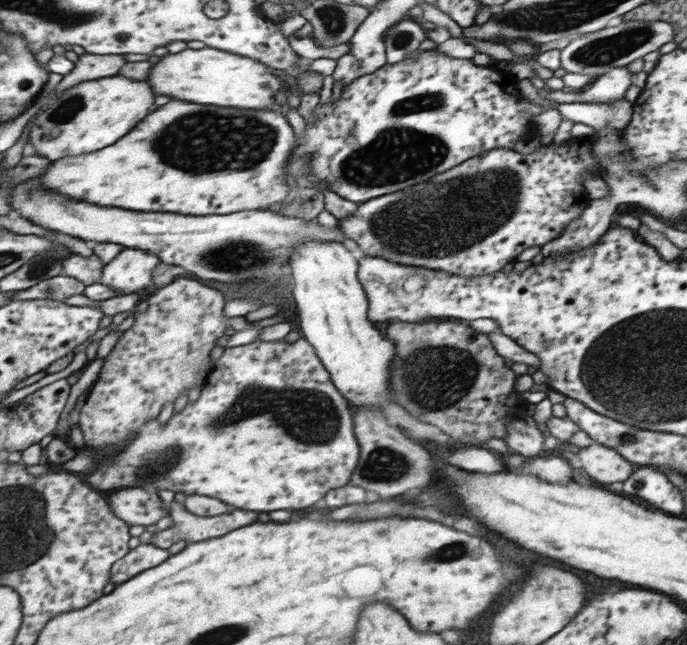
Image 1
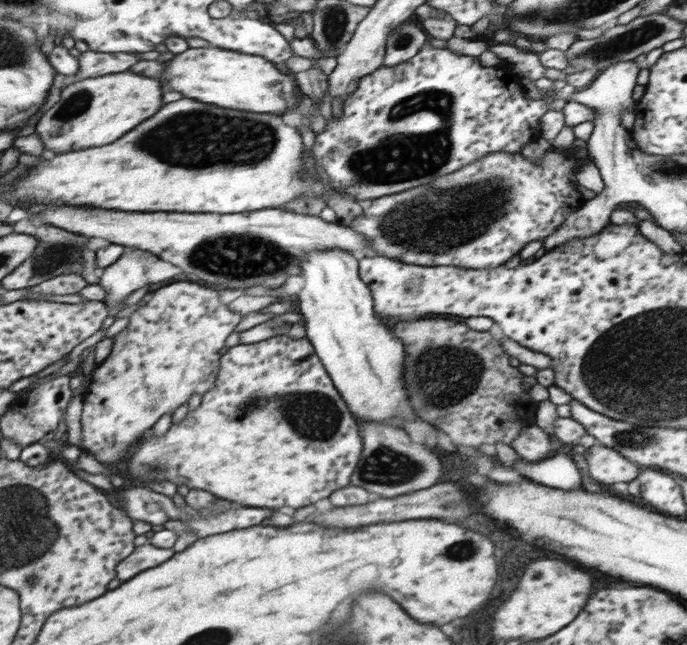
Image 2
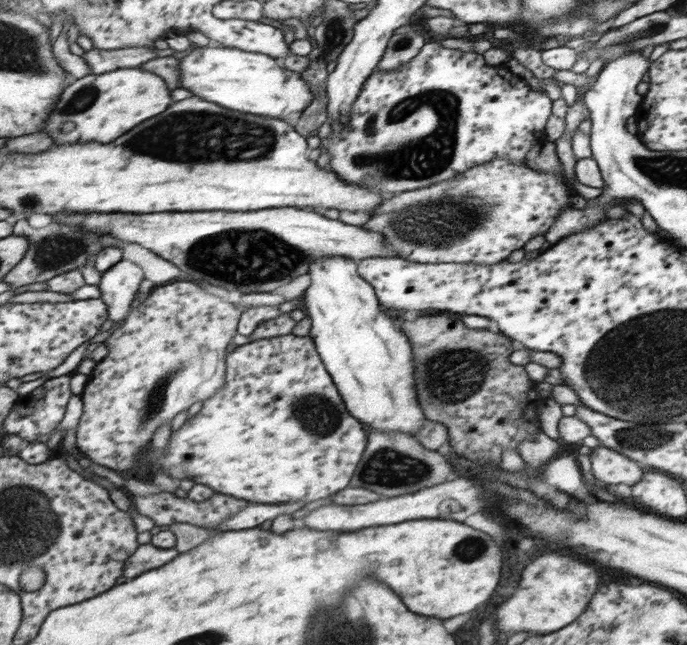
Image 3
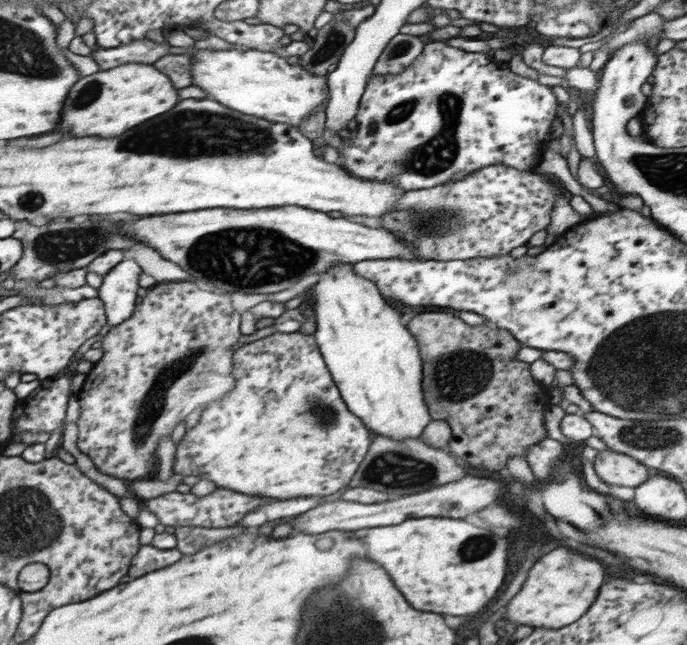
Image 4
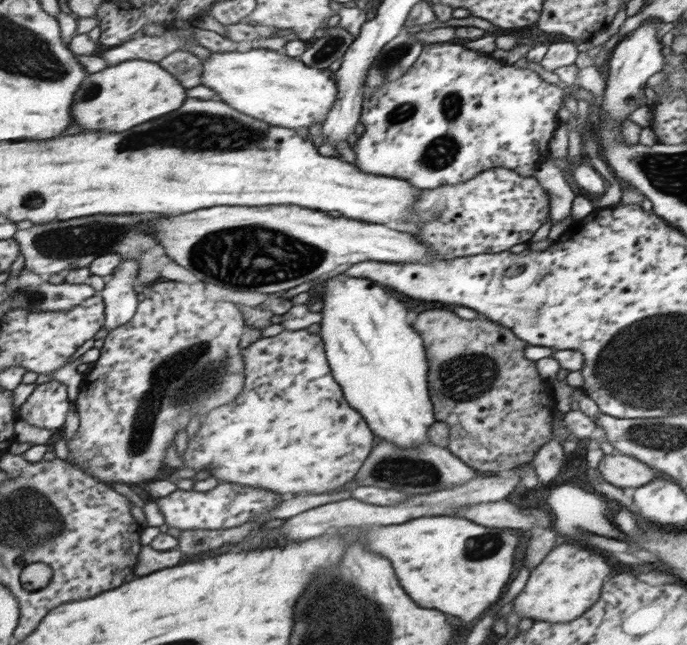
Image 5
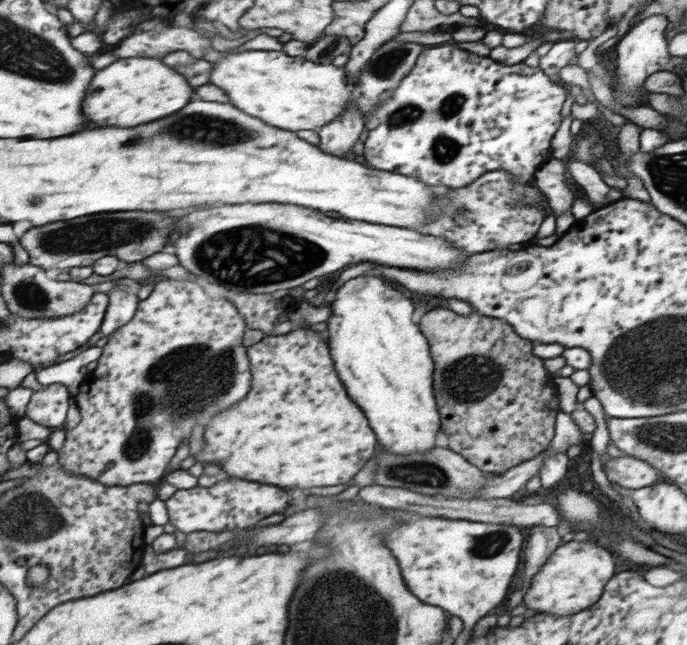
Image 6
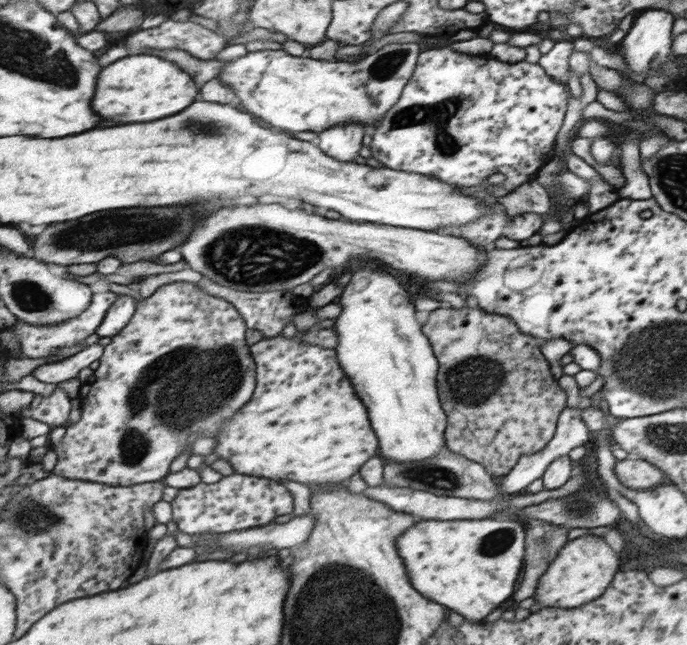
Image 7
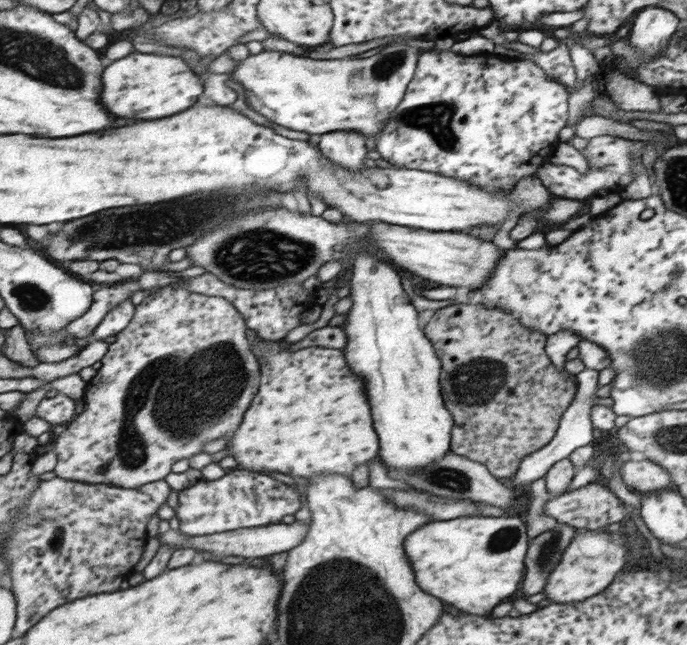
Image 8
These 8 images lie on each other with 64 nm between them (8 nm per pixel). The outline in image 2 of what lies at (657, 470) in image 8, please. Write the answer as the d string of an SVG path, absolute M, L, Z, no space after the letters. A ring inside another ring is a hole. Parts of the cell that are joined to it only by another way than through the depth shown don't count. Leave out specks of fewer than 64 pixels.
M596 444L583 454L590 477L602 484L628 484L639 476L642 467L616 450Z

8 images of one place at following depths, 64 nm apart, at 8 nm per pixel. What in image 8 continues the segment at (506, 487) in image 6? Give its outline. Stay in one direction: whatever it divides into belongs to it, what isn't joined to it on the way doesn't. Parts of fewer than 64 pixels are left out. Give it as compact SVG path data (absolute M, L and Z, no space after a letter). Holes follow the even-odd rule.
M584 369L576 375L578 378L577 394L574 397L573 405L565 411L564 416L561 418L561 426L558 429L557 437L545 449L529 454L528 457L522 460L521 469L512 477L512 488L522 488L526 484L538 481L540 478L545 477L552 465L572 456L574 450L593 442L594 427L592 427L592 421L590 421L590 411L596 406L594 405L594 398L596 397L596 391L599 389L597 387L598 373L599 370Z

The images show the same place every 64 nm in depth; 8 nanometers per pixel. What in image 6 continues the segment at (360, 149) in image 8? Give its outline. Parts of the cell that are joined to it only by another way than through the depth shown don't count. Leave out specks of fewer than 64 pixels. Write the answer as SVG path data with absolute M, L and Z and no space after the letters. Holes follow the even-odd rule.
M350 105L340 117L333 118L317 131L320 138L318 146L328 154L349 158L364 126L361 110L356 105Z

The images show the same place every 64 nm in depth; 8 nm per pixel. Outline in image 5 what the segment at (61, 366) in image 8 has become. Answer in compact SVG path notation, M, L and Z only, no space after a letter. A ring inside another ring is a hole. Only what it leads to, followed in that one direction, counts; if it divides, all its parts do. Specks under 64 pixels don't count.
M93 347L79 359L73 360L70 364L64 366L64 368L50 374L40 374L36 382L41 385L52 382L53 380L61 380L69 386L70 399L76 400L81 394L81 388L86 379L85 373L78 372L80 364L89 364L90 362L98 363L102 353L101 348Z

